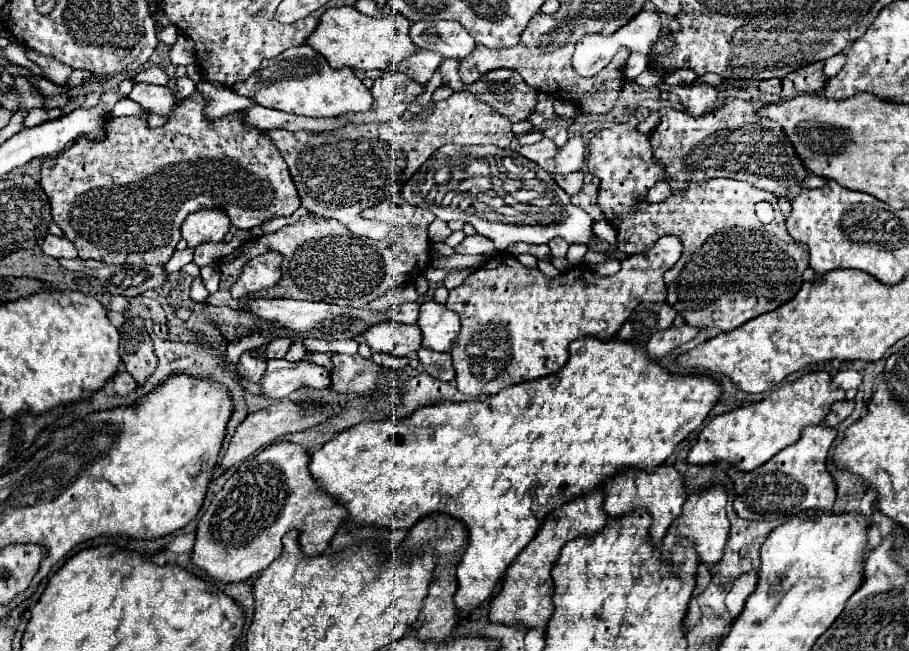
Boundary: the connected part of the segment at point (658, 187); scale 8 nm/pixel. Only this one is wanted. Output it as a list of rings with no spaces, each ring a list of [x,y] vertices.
[[[660,180],[654,184],[654,188],[650,188],[648,202],[664,202],[670,194],[672,194],[672,188],[670,188],[668,180]]]

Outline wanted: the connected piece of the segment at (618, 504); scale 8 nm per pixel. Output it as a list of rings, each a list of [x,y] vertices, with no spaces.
[[[668,464],[658,466],[654,472],[636,470],[636,468],[624,470],[618,476],[612,476],[610,480],[606,480],[604,492],[606,492],[604,508],[606,508],[608,516],[622,516],[622,514],[632,512],[636,508],[648,508],[650,510],[650,514],[652,514],[650,534],[652,534],[652,542],[654,544],[658,544],[666,536],[668,526],[682,512],[682,504],[686,500],[684,478],[682,478],[682,474],[676,468],[672,468]]]

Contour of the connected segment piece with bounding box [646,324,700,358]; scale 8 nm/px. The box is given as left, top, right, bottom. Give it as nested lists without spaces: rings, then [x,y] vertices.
[[[682,324],[682,326],[678,326],[678,328],[676,328],[676,326],[670,326],[670,328],[666,328],[666,330],[658,330],[658,332],[650,338],[650,342],[646,344],[646,350],[648,350],[648,354],[654,356],[654,358],[664,358],[664,356],[666,356],[670,350],[674,350],[676,346],[680,346],[680,344],[696,338],[698,332],[700,332],[698,328],[688,326],[688,324]]]

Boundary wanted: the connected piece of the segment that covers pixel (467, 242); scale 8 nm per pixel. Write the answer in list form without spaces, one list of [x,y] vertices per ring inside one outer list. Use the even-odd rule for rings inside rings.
[[[474,234],[474,236],[466,236],[462,240],[462,244],[458,244],[454,248],[456,254],[486,254],[492,256],[494,254],[494,244],[490,244],[484,236]]]

